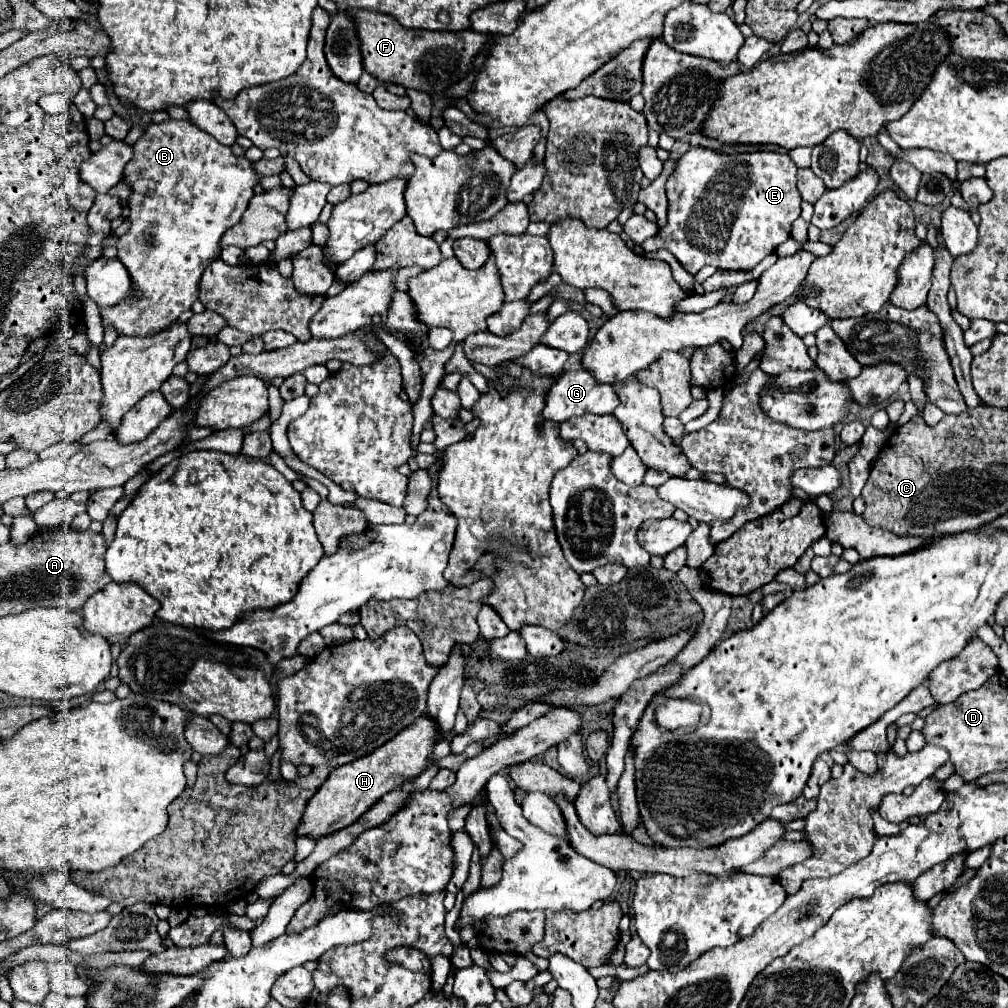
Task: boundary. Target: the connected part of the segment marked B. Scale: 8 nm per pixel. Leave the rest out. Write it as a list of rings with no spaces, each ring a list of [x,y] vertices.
[[[170,118],[170,120],[164,120],[164,122],[160,122],[160,124],[154,124],[154,122],[152,122],[152,124],[146,128],[146,132],[142,134],[142,138],[134,144],[134,148],[136,148],[136,158],[132,158],[132,162],[128,162],[128,168],[124,170],[124,180],[126,180],[126,182],[132,186],[132,190],[134,190],[134,192],[130,194],[130,198],[128,198],[132,228],[128,230],[128,234],[124,234],[124,236],[120,238],[120,242],[116,244],[116,248],[118,248],[118,260],[128,268],[128,272],[130,272],[130,276],[132,276],[132,280],[134,280],[134,284],[136,284],[136,294],[140,296],[140,300],[138,300],[136,304],[124,302],[124,304],[118,304],[116,308],[110,308],[110,310],[104,308],[104,310],[100,310],[100,314],[102,314],[102,324],[112,324],[112,326],[116,326],[120,334],[145,337],[148,334],[152,334],[152,332],[157,333],[170,326],[178,319],[180,314],[190,310],[192,304],[198,300],[198,296],[200,296],[200,278],[202,278],[204,270],[208,268],[208,264],[220,256],[220,252],[222,252],[222,250],[220,250],[220,238],[224,236],[224,232],[226,232],[228,228],[232,228],[236,222],[240,222],[240,218],[242,218],[242,214],[244,214],[244,210],[246,210],[250,198],[254,196],[252,188],[254,188],[254,184],[258,184],[258,176],[252,172],[252,164],[250,164],[244,156],[234,156],[228,146],[220,144],[214,136],[208,136],[208,132],[196,128],[196,126],[190,124],[188,120],[172,120],[172,118]]]

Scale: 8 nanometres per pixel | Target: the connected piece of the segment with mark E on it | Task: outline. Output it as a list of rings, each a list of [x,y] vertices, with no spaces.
[[[694,146],[678,160],[676,170],[666,182],[666,194],[668,194],[666,228],[660,230],[656,238],[644,240],[642,248],[646,252],[654,252],[660,248],[670,250],[690,274],[696,274],[706,264],[718,270],[750,270],[790,238],[790,226],[800,216],[800,202],[802,202],[800,192],[796,188],[796,174],[798,168],[788,154],[778,152],[720,154],[704,146]]]

